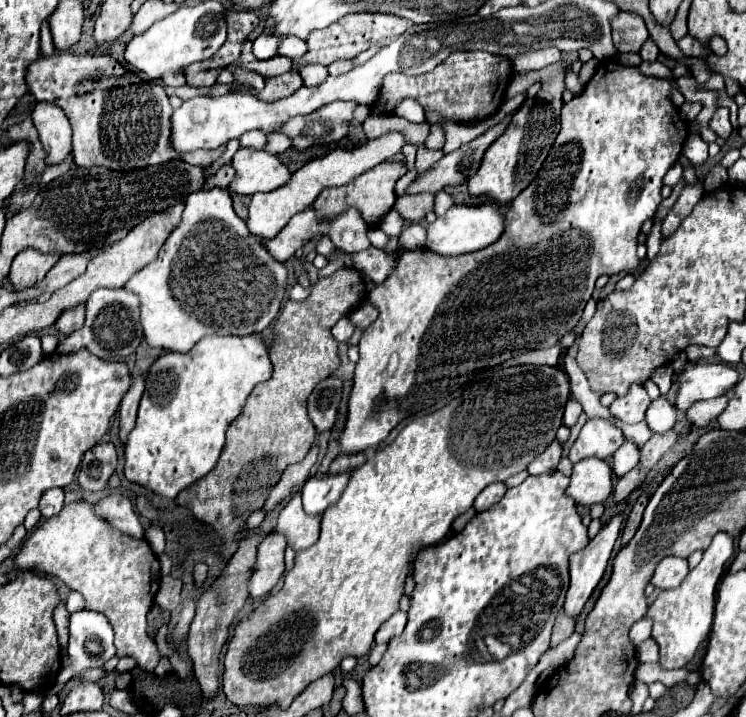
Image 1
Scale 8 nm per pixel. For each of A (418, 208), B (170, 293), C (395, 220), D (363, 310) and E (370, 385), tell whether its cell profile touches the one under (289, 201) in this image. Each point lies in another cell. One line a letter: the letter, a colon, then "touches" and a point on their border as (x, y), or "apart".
A: apart
B: touches (251, 231)
C: apart
D: apart
E: apart

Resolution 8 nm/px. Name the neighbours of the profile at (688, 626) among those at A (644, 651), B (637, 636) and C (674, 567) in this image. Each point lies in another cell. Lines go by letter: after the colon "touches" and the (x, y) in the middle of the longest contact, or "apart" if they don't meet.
A: touches (658, 647)
B: touches (652, 624)
C: touches (677, 586)

